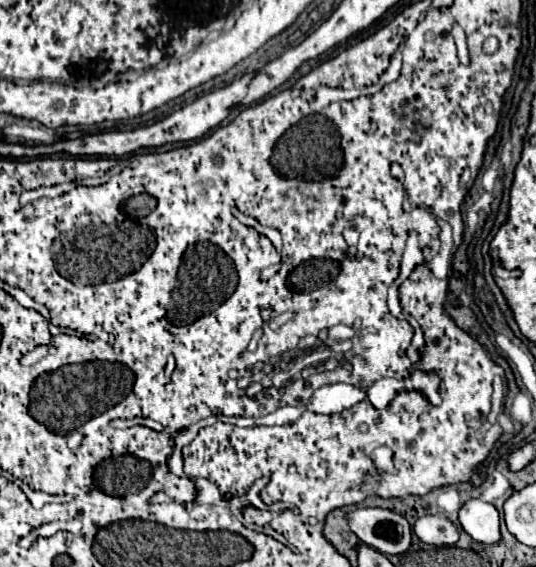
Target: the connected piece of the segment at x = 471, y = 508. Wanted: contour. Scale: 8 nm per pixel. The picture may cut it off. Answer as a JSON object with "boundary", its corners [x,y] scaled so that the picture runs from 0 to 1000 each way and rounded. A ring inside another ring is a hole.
{"boundary":[[[871,882],[856,899],[856,921],[864,935],[890,956],[920,959],[931,956],[931,903],[920,889],[909,889],[905,882]]]}

